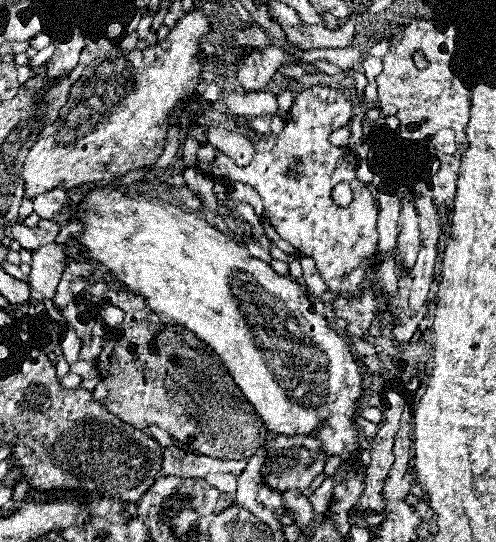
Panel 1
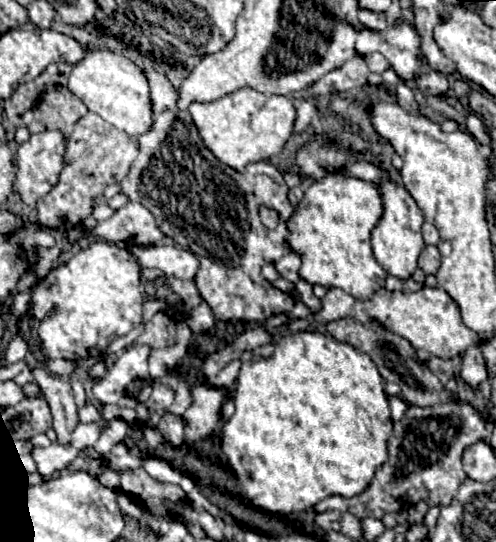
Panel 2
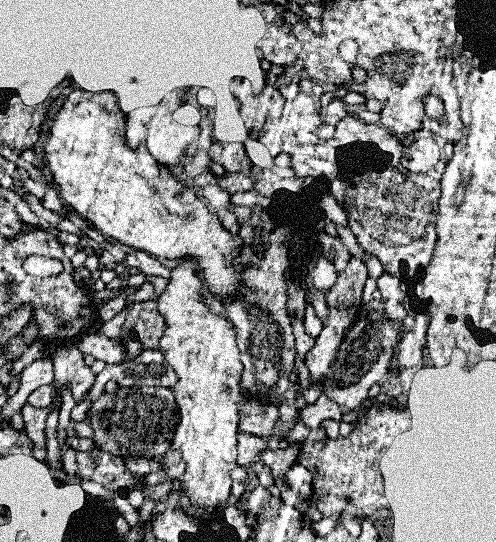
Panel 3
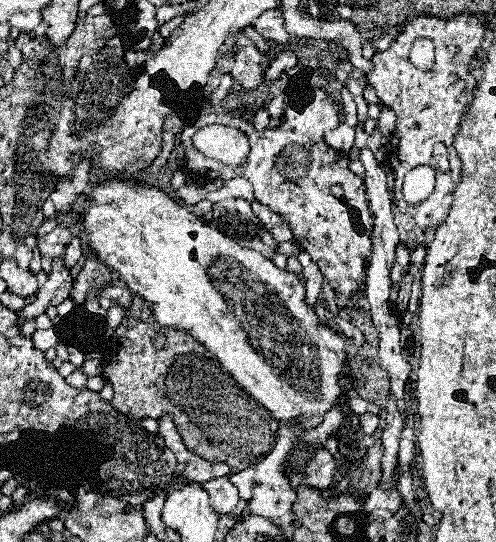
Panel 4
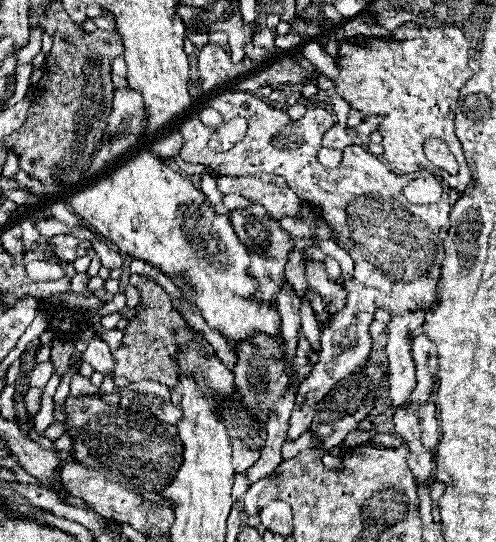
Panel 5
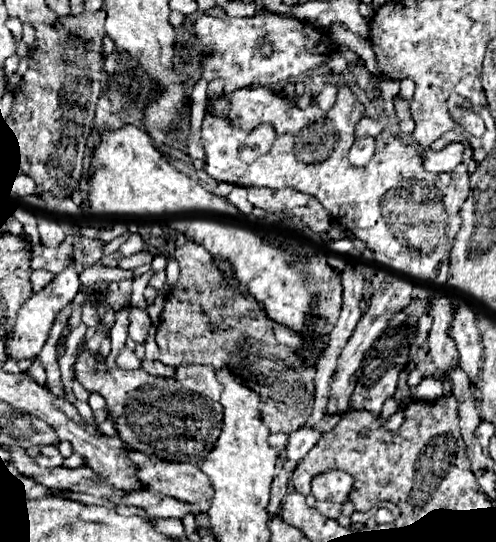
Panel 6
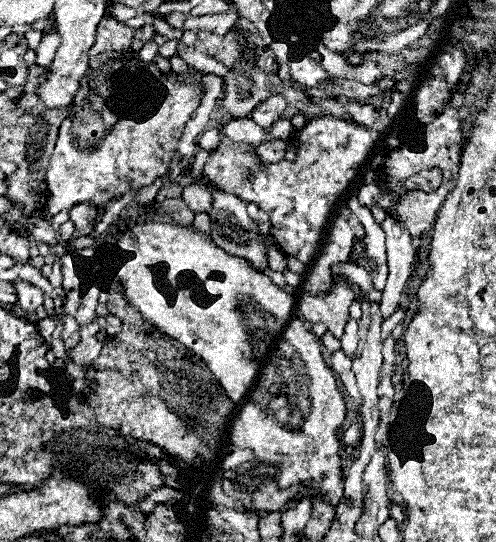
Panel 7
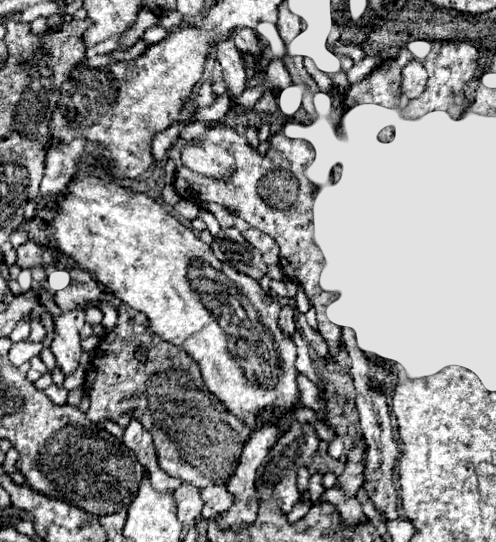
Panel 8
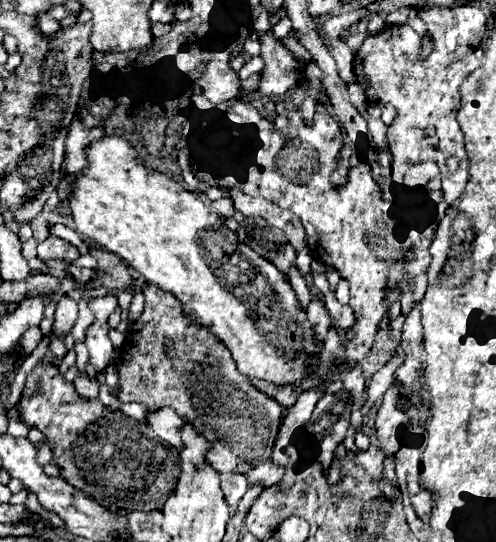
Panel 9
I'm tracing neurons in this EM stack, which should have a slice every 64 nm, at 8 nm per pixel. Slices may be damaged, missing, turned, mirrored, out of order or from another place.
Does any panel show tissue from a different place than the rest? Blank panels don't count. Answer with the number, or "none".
2

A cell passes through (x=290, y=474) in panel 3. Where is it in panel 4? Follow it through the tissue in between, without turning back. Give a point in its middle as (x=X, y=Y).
(x=304, y=538)

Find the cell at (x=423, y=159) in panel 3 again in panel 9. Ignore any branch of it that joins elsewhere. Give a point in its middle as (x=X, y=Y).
(x=427, y=92)

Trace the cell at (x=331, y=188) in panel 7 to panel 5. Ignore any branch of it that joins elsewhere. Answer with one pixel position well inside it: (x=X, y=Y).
(x=396, y=246)

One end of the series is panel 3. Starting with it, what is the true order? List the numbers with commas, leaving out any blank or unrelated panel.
3, 5, 6, 9, 8, 4, 1, 7

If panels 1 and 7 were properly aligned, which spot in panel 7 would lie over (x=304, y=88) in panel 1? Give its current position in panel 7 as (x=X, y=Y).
(x=320, y=114)

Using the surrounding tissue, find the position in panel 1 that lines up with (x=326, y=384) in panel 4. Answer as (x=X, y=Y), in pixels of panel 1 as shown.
(x=325, y=388)

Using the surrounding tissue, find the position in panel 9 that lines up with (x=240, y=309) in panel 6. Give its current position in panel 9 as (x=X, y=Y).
(x=208, y=347)

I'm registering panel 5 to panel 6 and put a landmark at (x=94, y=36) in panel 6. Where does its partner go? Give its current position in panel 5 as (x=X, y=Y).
(x=110, y=53)

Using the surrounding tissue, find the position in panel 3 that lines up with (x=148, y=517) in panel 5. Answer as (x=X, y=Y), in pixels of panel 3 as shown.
(x=150, y=486)

